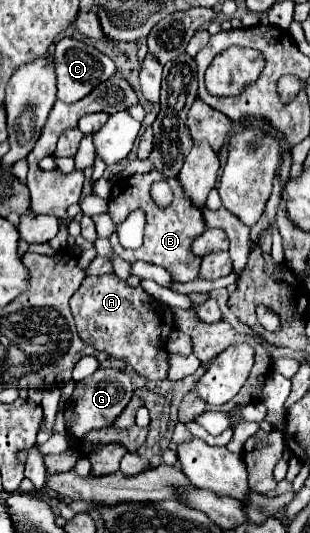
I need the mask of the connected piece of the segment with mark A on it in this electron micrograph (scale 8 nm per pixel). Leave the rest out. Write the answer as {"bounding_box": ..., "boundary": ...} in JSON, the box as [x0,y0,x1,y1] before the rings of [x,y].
{"bounding_box":[71,273,175,377],"boundary":[[[107,273],[97,277],[89,275],[83,279],[81,287],[71,297],[71,313],[85,343],[97,351],[105,351],[107,355],[125,361],[141,377],[167,377],[167,353],[159,353],[159,349],[175,329],[171,307],[159,303],[141,287],[127,287],[115,273]]]}

